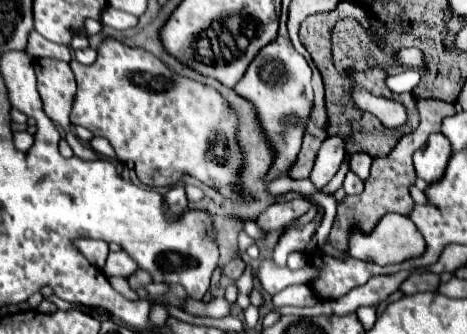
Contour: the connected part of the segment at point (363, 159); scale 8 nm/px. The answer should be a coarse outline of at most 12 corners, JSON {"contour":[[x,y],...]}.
{"contour":[[365,152],[349,156],[349,170],[363,180],[369,176],[371,158]]}

